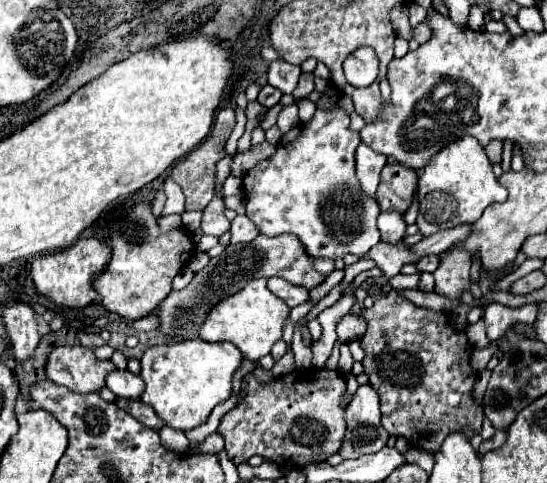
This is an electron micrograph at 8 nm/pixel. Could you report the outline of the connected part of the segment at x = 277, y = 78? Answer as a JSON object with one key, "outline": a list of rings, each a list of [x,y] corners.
{"outline":[[[274,60],[268,66],[268,84],[282,90],[284,94],[292,94],[298,76],[300,76],[300,68],[294,64],[288,64],[284,60]]]}

